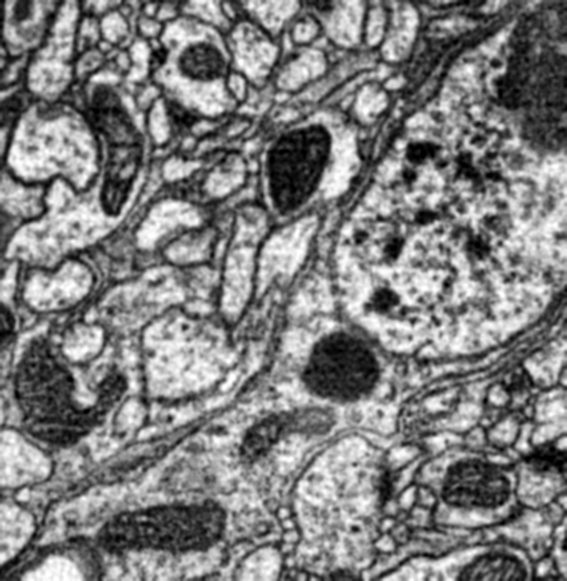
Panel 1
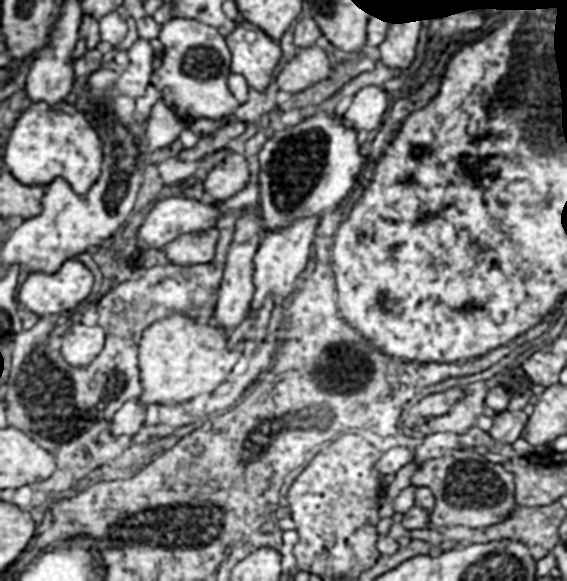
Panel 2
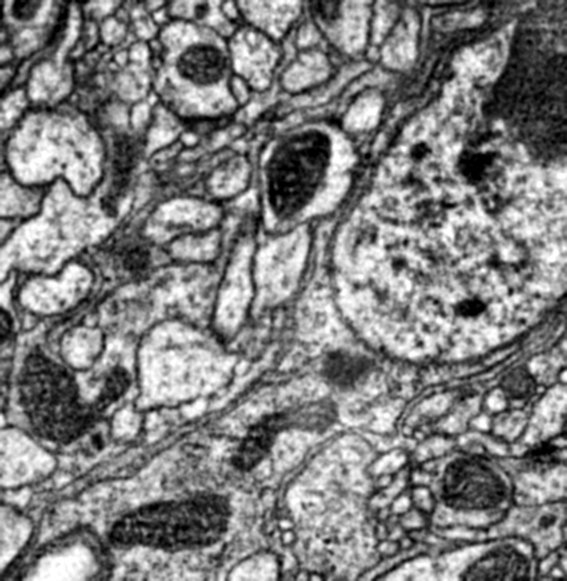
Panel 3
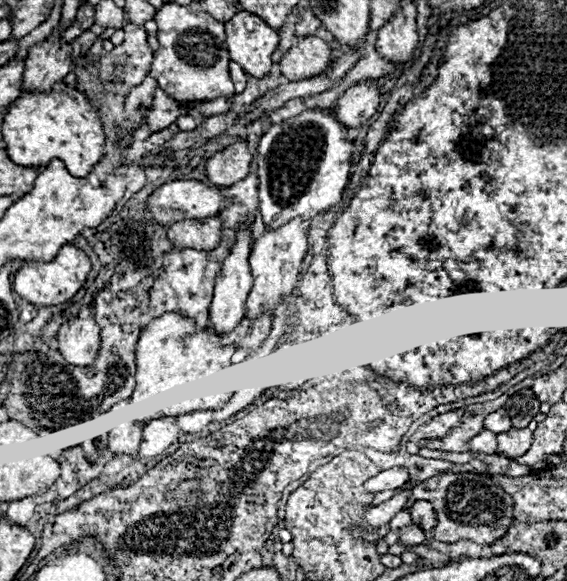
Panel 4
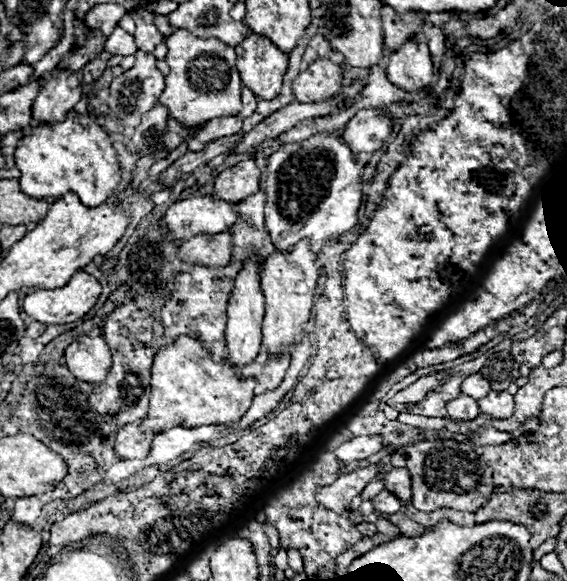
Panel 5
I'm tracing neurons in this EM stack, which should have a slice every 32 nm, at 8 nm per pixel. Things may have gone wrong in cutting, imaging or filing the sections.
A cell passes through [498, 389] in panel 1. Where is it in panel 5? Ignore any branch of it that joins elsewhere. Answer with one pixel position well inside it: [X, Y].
[476, 387]

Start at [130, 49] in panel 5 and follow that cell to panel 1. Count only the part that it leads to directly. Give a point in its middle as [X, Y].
[114, 28]

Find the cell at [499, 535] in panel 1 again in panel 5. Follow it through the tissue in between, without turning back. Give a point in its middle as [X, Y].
[541, 513]

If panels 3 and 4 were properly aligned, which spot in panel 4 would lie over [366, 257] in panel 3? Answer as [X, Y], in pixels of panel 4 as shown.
[364, 245]

